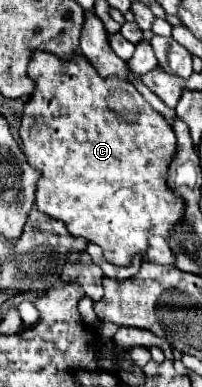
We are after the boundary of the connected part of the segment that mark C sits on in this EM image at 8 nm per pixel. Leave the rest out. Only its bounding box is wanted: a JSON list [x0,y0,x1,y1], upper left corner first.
[19,51,185,267]

